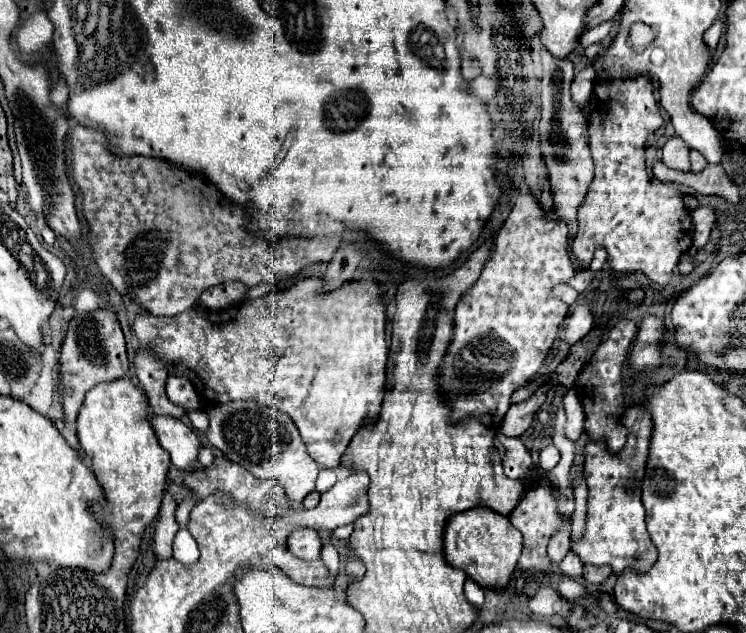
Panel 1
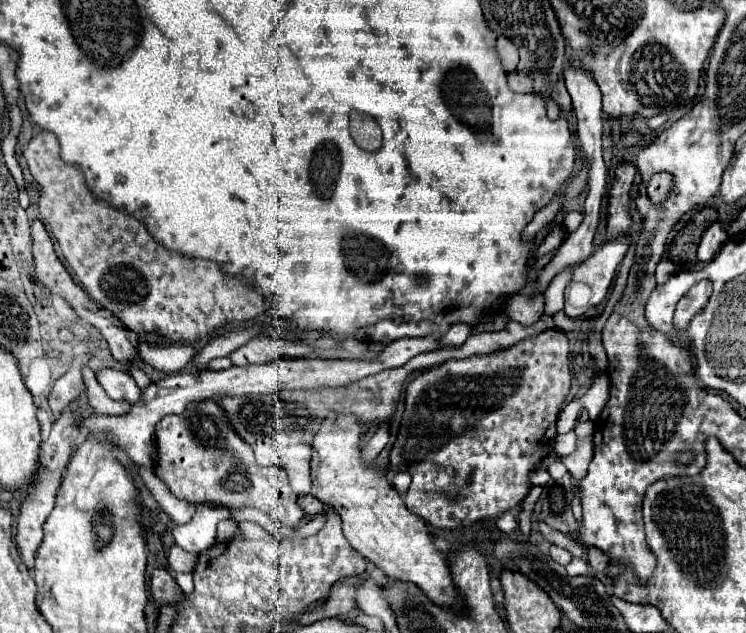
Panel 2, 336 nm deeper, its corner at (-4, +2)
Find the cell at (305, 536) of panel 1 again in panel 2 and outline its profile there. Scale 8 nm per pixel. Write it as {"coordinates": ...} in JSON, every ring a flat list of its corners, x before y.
{"coordinates":[[200,400,192,402,184,414,162,418,156,426,156,446,158,446,158,478,166,482,170,492,186,500,190,504,212,504,212,506,224,506,224,508,258,508,264,514,268,514,272,520,276,520,282,526,298,526,304,518,304,510,296,502,296,494,288,486,286,472,282,468,262,468,256,464,252,448,236,436,236,432,230,428,228,418,224,418,224,412,220,406,212,400]]}

